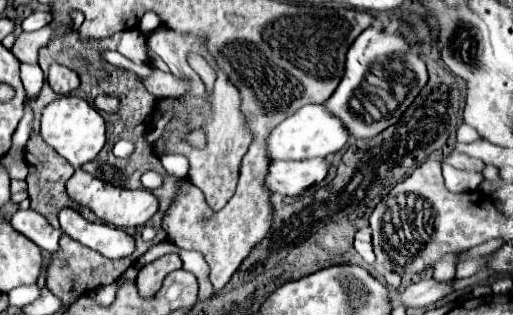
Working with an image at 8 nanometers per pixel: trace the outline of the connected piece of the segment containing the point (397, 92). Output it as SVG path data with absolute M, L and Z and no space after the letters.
M368 27L352 43L346 55L346 73L334 95L326 101L326 107L346 123L352 137L370 139L398 123L406 107L410 107L428 83L424 59L420 55L410 55L410 51L412 45L402 35L378 31L374 27Z

